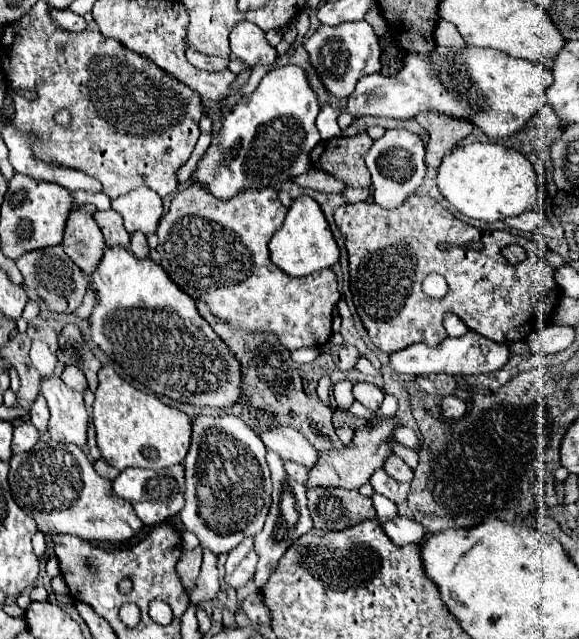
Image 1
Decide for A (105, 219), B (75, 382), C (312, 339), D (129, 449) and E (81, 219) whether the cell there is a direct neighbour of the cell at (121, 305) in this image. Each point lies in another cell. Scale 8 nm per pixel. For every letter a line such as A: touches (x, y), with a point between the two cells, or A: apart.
A: touches (117, 245)
B: apart
C: touches (176, 284)
D: touches (150, 392)
E: touches (98, 261)

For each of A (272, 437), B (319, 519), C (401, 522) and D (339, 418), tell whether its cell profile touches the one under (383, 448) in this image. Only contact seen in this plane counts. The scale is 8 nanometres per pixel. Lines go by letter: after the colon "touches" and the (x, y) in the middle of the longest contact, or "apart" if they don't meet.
A: touches (315, 462)
B: touches (334, 487)
C: apart
D: touches (364, 427)

